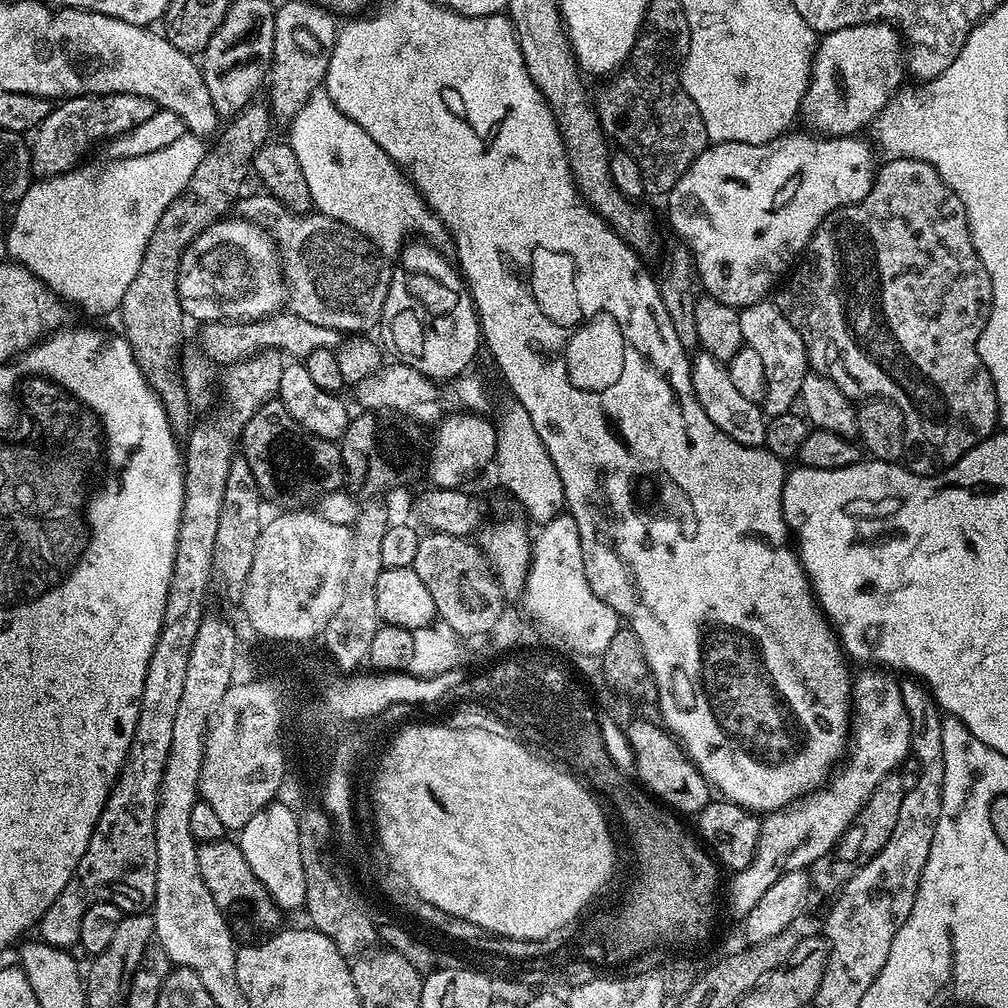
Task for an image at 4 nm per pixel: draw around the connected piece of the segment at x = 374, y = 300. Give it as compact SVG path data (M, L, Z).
M267 194L247 196L239 201L239 215L263 228L276 241L276 247L280 250L280 263L284 269L287 311L302 318L309 329L329 328L332 332L344 332L340 334L364 334L375 329L380 323L382 306L386 302L393 273L393 269L388 268L389 261L380 251L365 236L358 234L358 230L334 218L301 214L282 206L282 202Z

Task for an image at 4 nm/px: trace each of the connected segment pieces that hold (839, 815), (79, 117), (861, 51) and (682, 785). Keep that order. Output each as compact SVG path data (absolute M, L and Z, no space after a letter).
M866 666L863 667L860 671L862 672L859 673L857 671L854 676L854 683L852 685L853 698L850 702L851 707L854 709L854 715L851 717L850 720L850 756L852 752L852 761L850 761L849 764L841 770L840 776L833 775L827 787L825 787L823 790L817 791L814 798L805 799L803 803L801 803L799 806L796 806L801 806L801 808L782 808L779 812L767 813L767 815L765 815L763 819L760 820L760 837L758 838L758 846L756 847L754 858L750 862L750 866L746 866L741 872L735 873L735 875L731 877L732 881L730 881L728 884L728 900L730 903L732 903L733 914L736 916L740 916L739 918L748 917L748 915L750 914L750 910L754 910L754 906L756 905L756 903L758 903L758 901L762 899L762 894L766 894L766 890L770 890L770 886L774 886L774 882L778 882L778 878L782 878L782 874L786 874L787 872L799 872L801 870L807 870L812 867L812 864L813 862L815 862L815 860L828 855L828 853L831 852L833 846L837 844L837 842L839 842L840 836L847 830L848 825L851 824L853 818L855 818L856 815L864 809L864 803L868 801L868 799L870 798L870 794L874 794L874 786L878 786L878 782L882 782L882 778L886 778L887 776L889 776L890 773L897 771L897 769L901 767L899 764L902 763L904 759L909 759L910 747L912 744L912 720L908 717L908 711L906 710L906 706L902 702L902 694L900 693L901 681L899 679L895 680L895 678L892 677L895 675L889 674L887 671L881 670L879 667L876 666Z
M110 94L109 96L73 96L57 103L52 112L35 129L30 147L32 149L32 171L37 177L60 176L77 167L80 155L87 150L88 144L95 140L107 141L113 136L121 136L138 127L146 118L158 111L150 98L138 94Z
M869 22L866 24L848 24L842 30L834 30L833 32L825 32L819 37L816 45L816 54L812 57L812 79L808 81L808 89L800 103L799 119L805 120L807 127L813 133L821 136L851 136L859 133L859 128L864 128L873 123L876 117L879 116L893 96L901 91L902 85L905 83L904 76L906 77L906 60L902 55L902 37L893 25L887 22Z
M636 720L626 728L635 764L635 775L639 783L672 812L698 814L708 804L710 785L704 779L704 775L696 769L695 764L689 760L687 752L680 747L672 733L661 727L659 723L656 724L650 720Z

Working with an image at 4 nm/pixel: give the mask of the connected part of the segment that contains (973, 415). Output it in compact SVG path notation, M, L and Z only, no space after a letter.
M906 159L881 163L866 198L834 210L816 227L816 233L808 241L807 256L808 260L799 261L798 267L791 273L793 276L789 278L788 285L780 292L778 303L782 314L788 319L790 326L794 326L798 334L802 334L802 342L808 351L808 367L815 375L829 376L838 386L838 390L842 390L842 394L846 394L853 402L861 398L887 398L898 406L898 410L902 410L906 467L910 471L917 472L920 476L937 475L958 462L958 458L974 450L978 442L997 431L996 391L982 358L976 352L978 338L992 309L990 274L980 265L980 259L972 245L972 232L968 229L968 215L958 194L954 194L954 190L944 184L943 176L937 174L934 166L921 160Z

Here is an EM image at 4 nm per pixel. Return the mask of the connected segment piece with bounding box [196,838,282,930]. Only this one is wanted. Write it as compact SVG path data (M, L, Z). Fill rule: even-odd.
M231 839L215 840L209 844L200 844L197 847L196 854L198 856L198 870L202 870L202 882L206 882L206 890L210 890L210 894L214 898L214 902L222 910L228 910L231 904L248 904L248 908L252 911L252 920L260 928L272 928L268 930L276 930L281 927L280 916L282 910L272 900L272 895L265 890L260 881L260 877L254 874L254 870L250 870L250 866L246 862L246 858L242 854L239 843L230 842Z

